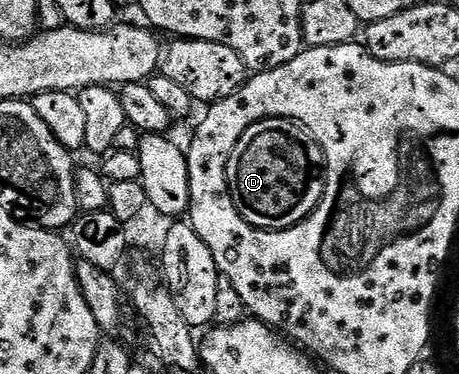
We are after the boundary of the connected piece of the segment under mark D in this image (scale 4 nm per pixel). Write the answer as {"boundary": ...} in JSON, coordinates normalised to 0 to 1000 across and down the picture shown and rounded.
{"boundary":[[[614,310],[590,316],[588,321],[566,321],[549,332],[529,358],[529,369],[521,369],[512,401],[503,401],[499,430],[486,447],[495,465],[495,487],[499,489],[499,527],[512,540],[525,580],[547,604],[573,610],[590,620],[612,620],[621,610],[641,610],[645,599],[658,599],[686,564],[691,545],[708,516],[708,406],[699,398],[699,388],[691,382],[688,369],[664,340],[649,332],[643,321],[621,321]]]}

